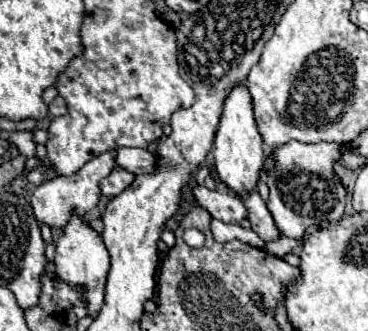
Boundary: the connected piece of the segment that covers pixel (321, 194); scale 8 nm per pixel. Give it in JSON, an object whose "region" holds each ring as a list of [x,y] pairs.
{"region":[[[297,140],[275,148],[275,172],[267,178],[271,192],[267,208],[281,234],[293,240],[301,240],[307,228],[321,222],[319,214],[329,214],[333,210],[333,220],[341,218],[347,192],[341,180],[335,176],[333,164],[343,148],[343,144],[301,144]]]}

